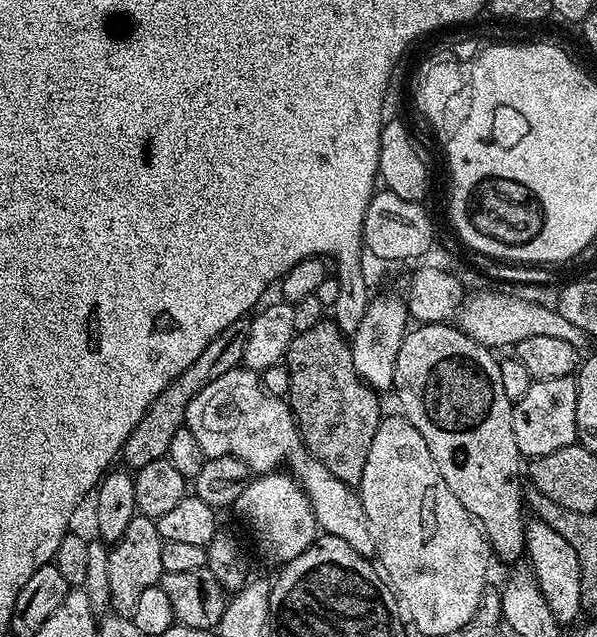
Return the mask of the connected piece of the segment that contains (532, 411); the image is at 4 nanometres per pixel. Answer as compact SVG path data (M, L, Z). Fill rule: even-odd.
M573 376L534 380L533 384L513 405L515 442L522 457L534 458L552 454L555 450L577 443L575 426L575 398L577 381Z

